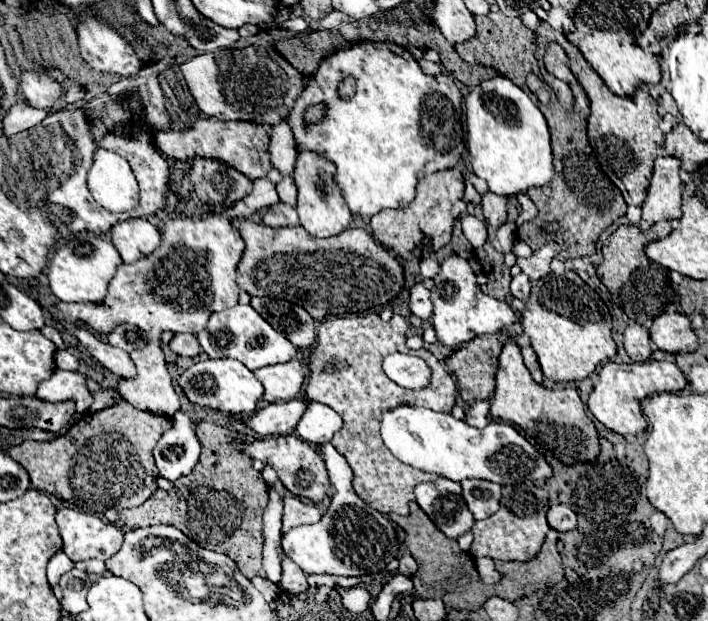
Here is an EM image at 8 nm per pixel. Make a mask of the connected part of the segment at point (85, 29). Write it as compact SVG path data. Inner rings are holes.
M86 16L78 24L78 44L82 58L94 70L122 76L132 76L142 70L142 62L134 54L134 48L94 16Z

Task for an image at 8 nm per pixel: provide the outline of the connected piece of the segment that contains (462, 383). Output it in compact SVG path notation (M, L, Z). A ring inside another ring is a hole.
M480 334L472 338L472 342L466 342L460 346L460 350L454 350L444 362L450 374L456 376L458 382L458 392L464 402L476 402L476 400L486 400L494 394L494 374L498 368L498 354L502 350L504 342L502 336L496 334Z

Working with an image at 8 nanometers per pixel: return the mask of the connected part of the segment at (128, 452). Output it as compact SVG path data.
M120 402L112 408L100 412L88 412L84 418L76 422L64 436L54 438L50 442L34 442L26 440L20 446L10 450L10 456L20 462L26 472L30 474L30 482L46 492L52 494L76 508L84 508L88 514L102 514L106 508L134 508L142 504L150 494L158 488L156 486L156 464L152 458L152 448L156 446L158 438L172 428L172 420L168 416L158 418L158 414L148 414L144 410L136 410L128 402Z

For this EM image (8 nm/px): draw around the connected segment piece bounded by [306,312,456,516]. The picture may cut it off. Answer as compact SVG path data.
M368 312L365 314L348 314L348 316L329 317L320 324L318 328L318 342L316 348L310 354L310 380L306 386L306 396L314 402L322 402L330 408L334 408L342 420L344 426L334 434L332 444L336 446L336 450L340 450L340 454L348 460L352 472L354 472L354 492L374 510L382 512L382 514L400 514L400 516L408 516L410 508L408 504L414 502L414 486L420 482L428 482L428 480L436 480L438 474L428 474L422 470L416 470L404 462L400 462L398 458L392 456L392 452L384 446L382 436L380 436L380 420L382 414L390 408L396 408L400 404L410 404L410 406L424 406L436 412L444 412L448 414L454 408L454 398L456 398L456 382L452 380L452 376L446 372L446 368L436 360L436 356L428 350L420 350L416 352L420 358L424 358L428 362L428 366L432 368L432 384L424 390L404 390L402 386L396 386L382 370L382 360L386 354L390 352L408 352L406 348L406 332L410 328L410 322L402 316L392 316L392 320L382 322L378 313Z

